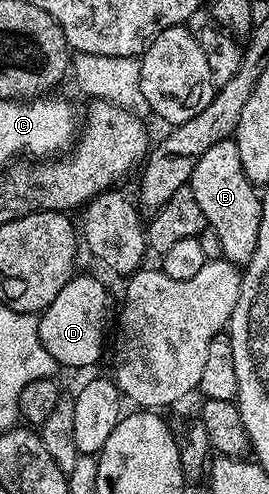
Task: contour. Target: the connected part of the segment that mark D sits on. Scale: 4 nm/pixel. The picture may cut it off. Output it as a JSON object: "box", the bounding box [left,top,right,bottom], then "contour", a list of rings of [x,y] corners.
{"box":[38,274,115,367],"contour":[[[76,274],[39,317],[38,335],[42,346],[58,366],[89,367],[101,357],[105,339],[115,321],[115,306],[106,285],[93,275]]]}

